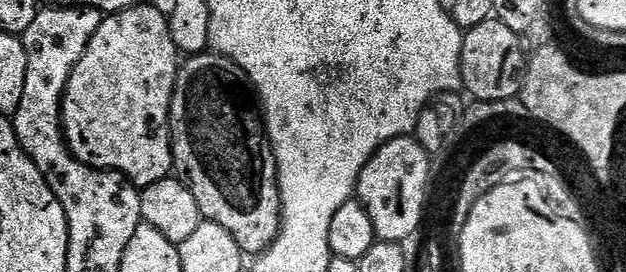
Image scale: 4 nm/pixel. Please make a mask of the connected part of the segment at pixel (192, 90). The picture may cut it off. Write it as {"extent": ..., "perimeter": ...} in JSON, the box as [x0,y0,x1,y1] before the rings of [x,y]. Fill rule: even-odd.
{"extent":[170,50,282,254],"perimeter":[[[207,50],[189,57],[179,67],[174,83],[170,103],[170,149],[174,155],[173,171],[196,198],[203,217],[224,226],[224,230],[236,238],[243,254],[261,254],[277,240],[282,228],[282,199],[278,193],[276,165],[263,124],[264,116],[251,92],[252,85],[242,69],[225,56]]]}

